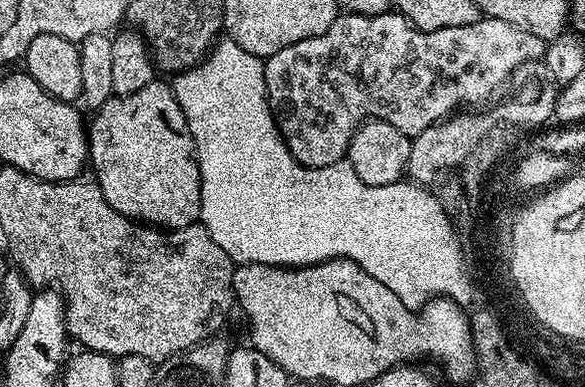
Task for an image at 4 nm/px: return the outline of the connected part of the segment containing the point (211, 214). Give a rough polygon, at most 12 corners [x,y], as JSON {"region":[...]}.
{"region":[[224,35],[171,82],[200,220],[236,265],[356,261],[468,303],[431,188],[306,167]]}

